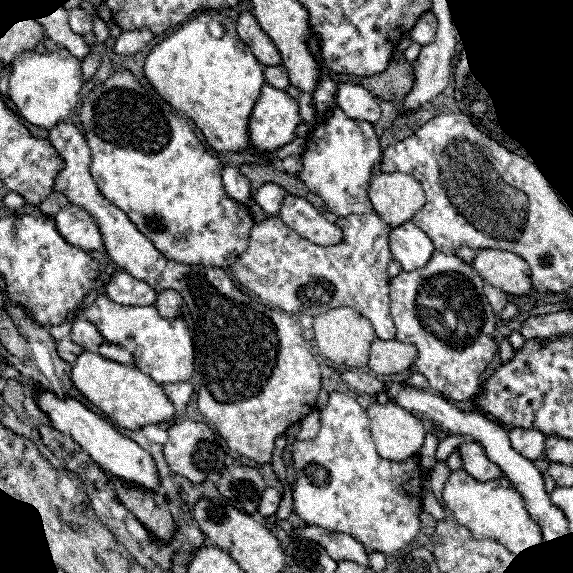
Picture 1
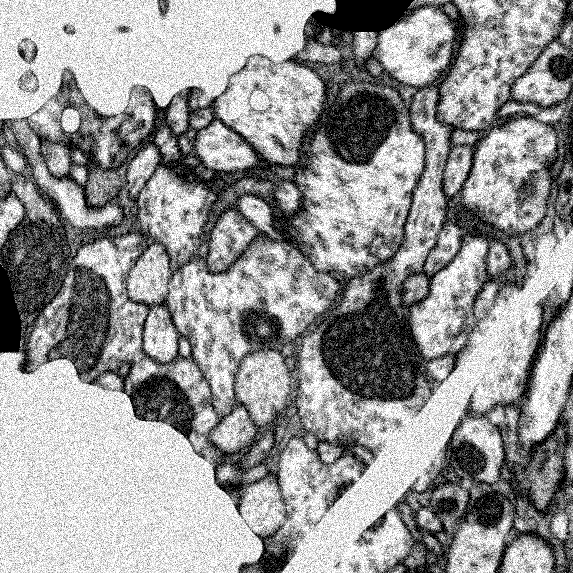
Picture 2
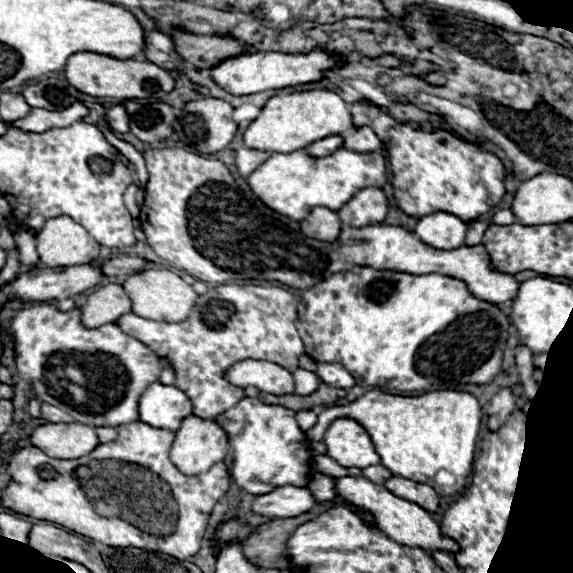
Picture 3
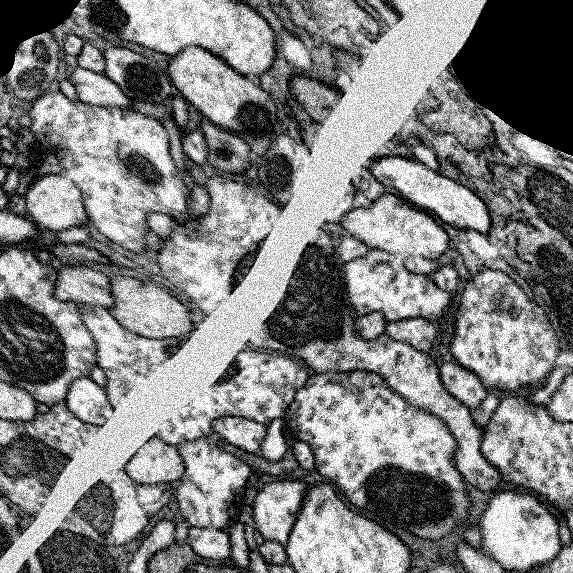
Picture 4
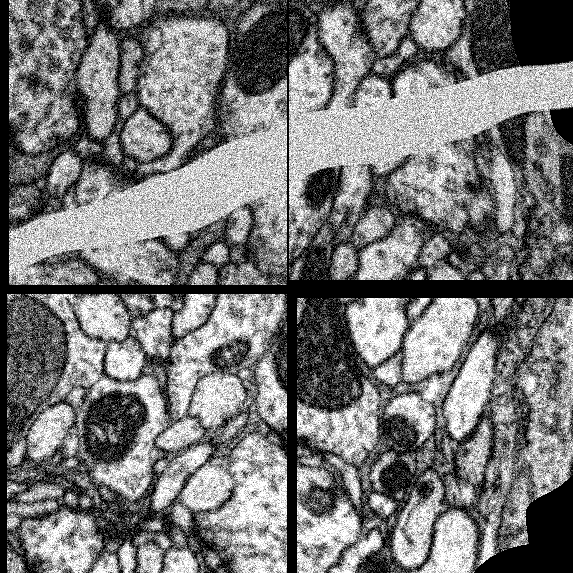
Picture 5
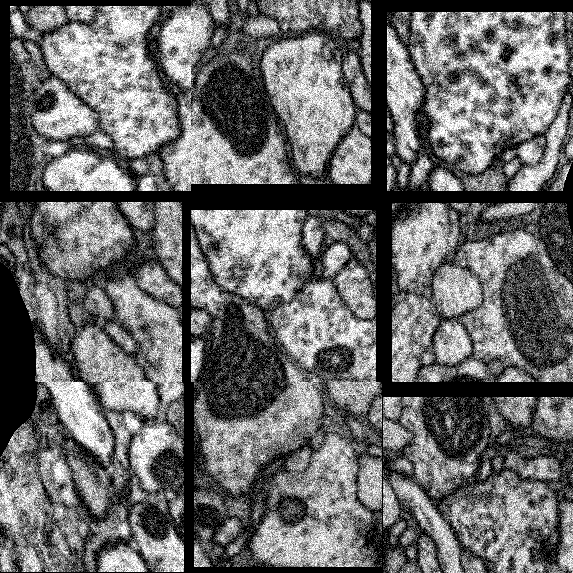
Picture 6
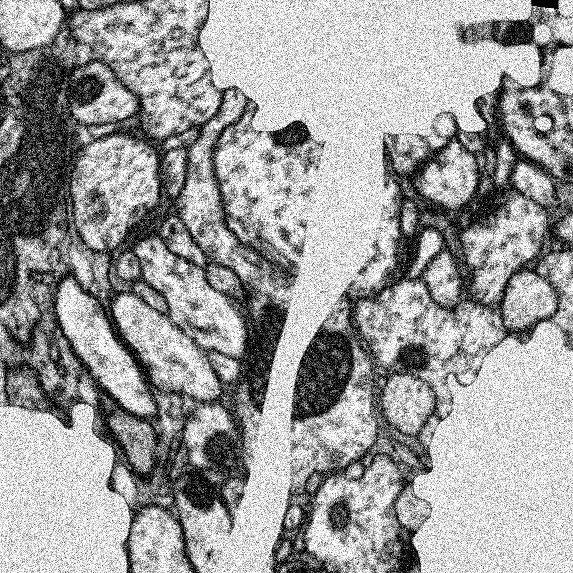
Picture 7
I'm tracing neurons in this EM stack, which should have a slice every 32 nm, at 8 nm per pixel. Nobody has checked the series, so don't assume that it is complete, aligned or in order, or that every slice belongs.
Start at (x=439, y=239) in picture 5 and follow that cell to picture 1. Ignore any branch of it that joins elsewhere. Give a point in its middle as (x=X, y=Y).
(x=84, y=332)

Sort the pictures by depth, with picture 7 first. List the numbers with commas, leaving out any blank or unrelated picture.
7, 4, 2, 6, 1, 3, 5

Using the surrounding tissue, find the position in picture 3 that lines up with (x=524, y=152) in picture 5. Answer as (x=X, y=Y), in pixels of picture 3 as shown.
(x=498, y=106)

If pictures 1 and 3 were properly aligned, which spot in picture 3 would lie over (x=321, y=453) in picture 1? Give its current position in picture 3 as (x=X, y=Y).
(x=107, y=185)

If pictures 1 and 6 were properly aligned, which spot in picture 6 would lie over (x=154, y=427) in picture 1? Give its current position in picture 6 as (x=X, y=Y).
(x=131, y=414)

